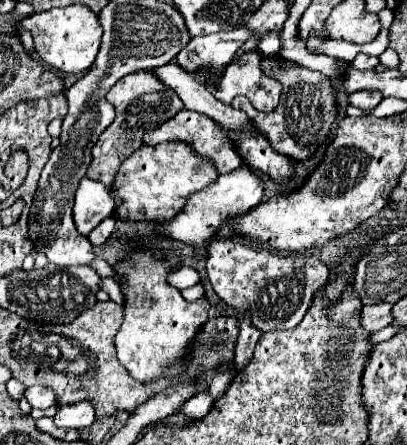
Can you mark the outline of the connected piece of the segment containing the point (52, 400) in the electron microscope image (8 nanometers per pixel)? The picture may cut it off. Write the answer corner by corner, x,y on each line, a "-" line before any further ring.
34,385
34,387
26,389
26,399
32,405
32,409
48,409
48,407
56,405
56,397
50,387

